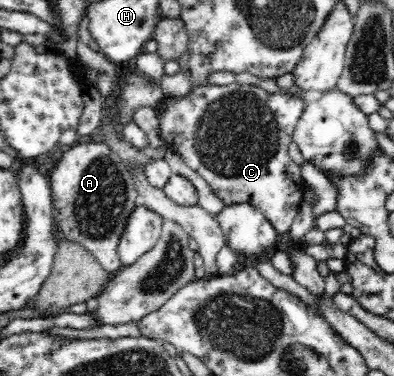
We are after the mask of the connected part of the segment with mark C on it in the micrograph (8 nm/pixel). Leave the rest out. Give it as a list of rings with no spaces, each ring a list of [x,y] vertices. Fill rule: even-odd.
[[[235,82],[222,86],[207,83],[181,98],[167,97],[156,113],[165,146],[201,175],[215,196],[227,206],[252,204],[282,234],[299,214],[306,186],[300,166],[287,152],[303,110],[303,98],[268,94],[259,86]]]

